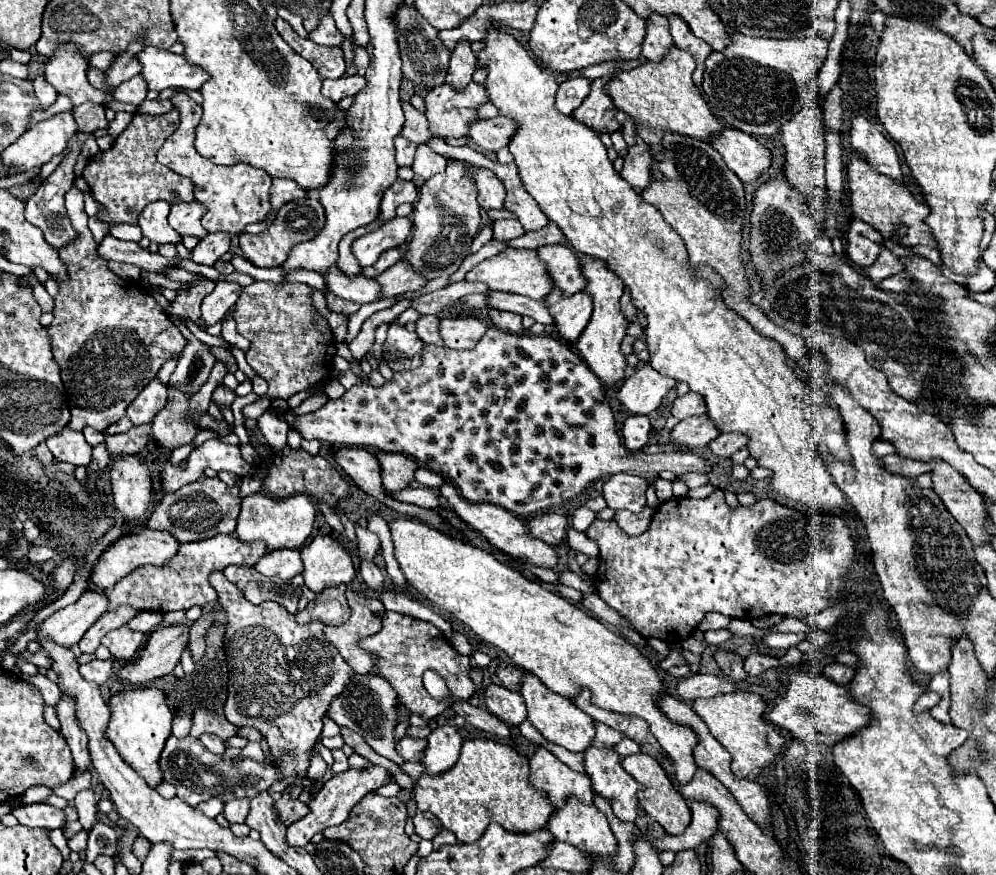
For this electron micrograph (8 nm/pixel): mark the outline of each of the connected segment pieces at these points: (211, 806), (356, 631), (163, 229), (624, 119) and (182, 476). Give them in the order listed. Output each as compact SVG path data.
M214 797L214 799L206 801L206 803L200 803L200 805L198 805L198 809L204 809L204 811L206 811L206 815L216 817L216 815L220 815L220 813L224 811L224 801L218 797Z
M346 591L346 597L352 609L350 619L338 627L326 625L324 635L356 673L370 673L374 659L372 655L360 651L360 647L356 645L360 637L374 635L376 631L380 631L382 615L386 609L382 601L376 597L362 597L354 591Z
M154 201L154 203L146 205L146 209L138 217L142 235L158 245L182 241L182 237L170 227L168 213L170 213L170 205L164 201Z
M616 111L616 113L614 113L614 117L620 121L620 133L622 133L624 141L626 141L628 145L634 145L634 143L636 143L636 139L634 139L634 135L636 135L634 119L632 119L632 117L628 117L628 115L624 115L622 111Z
M210 439L194 447L192 453L178 465L172 465L168 459L158 459L158 465L164 493L172 493L182 485L202 479L204 469L208 467L214 471L230 471L240 477L250 471L250 465L240 455L240 447L226 445L218 439Z

